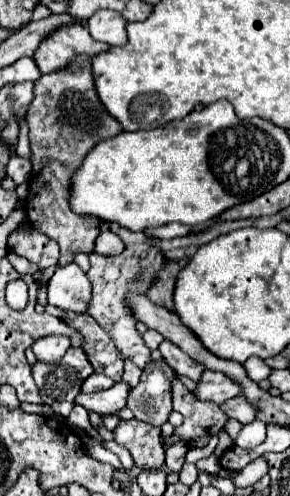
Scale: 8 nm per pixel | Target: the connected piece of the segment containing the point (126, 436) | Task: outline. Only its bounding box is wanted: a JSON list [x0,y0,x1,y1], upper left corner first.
[112,419,164,471]

